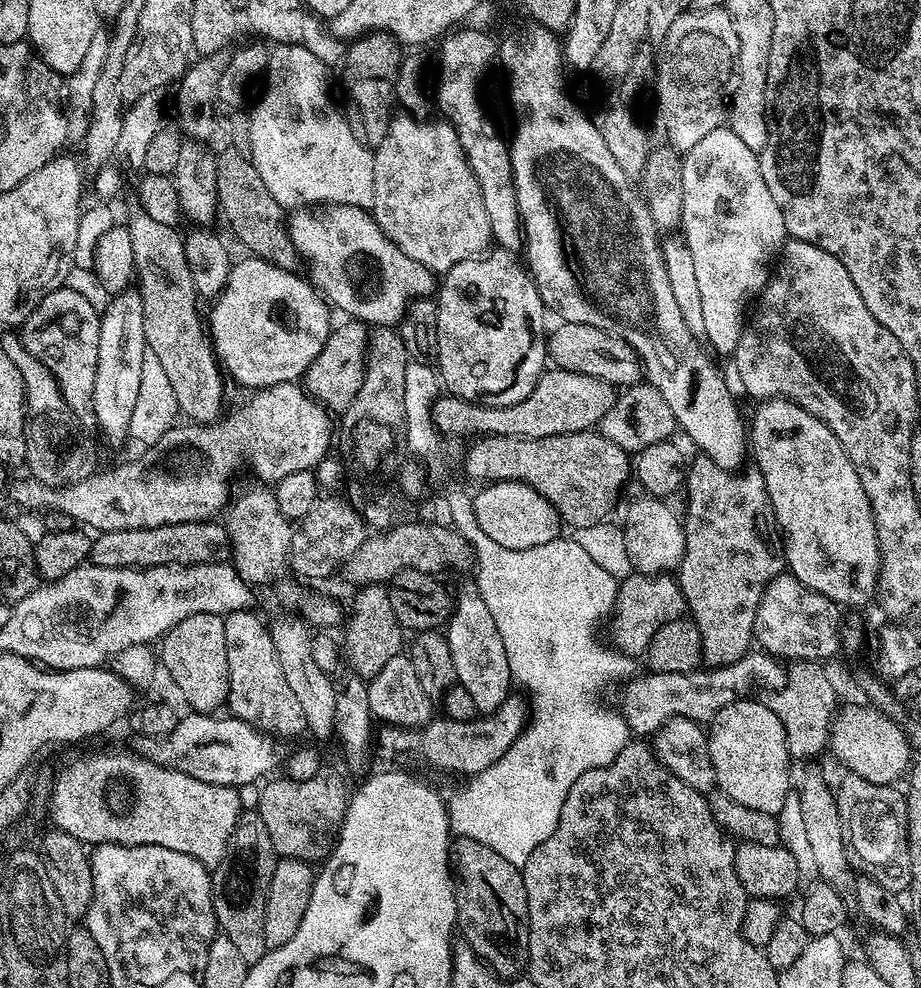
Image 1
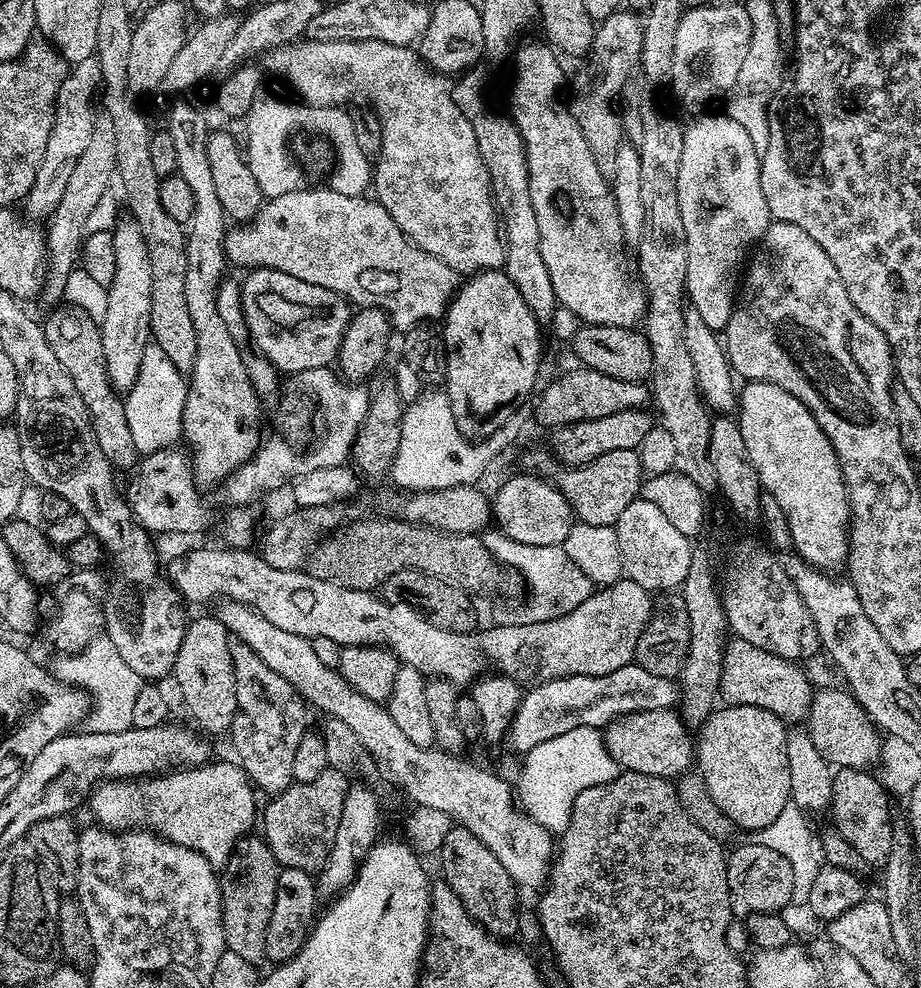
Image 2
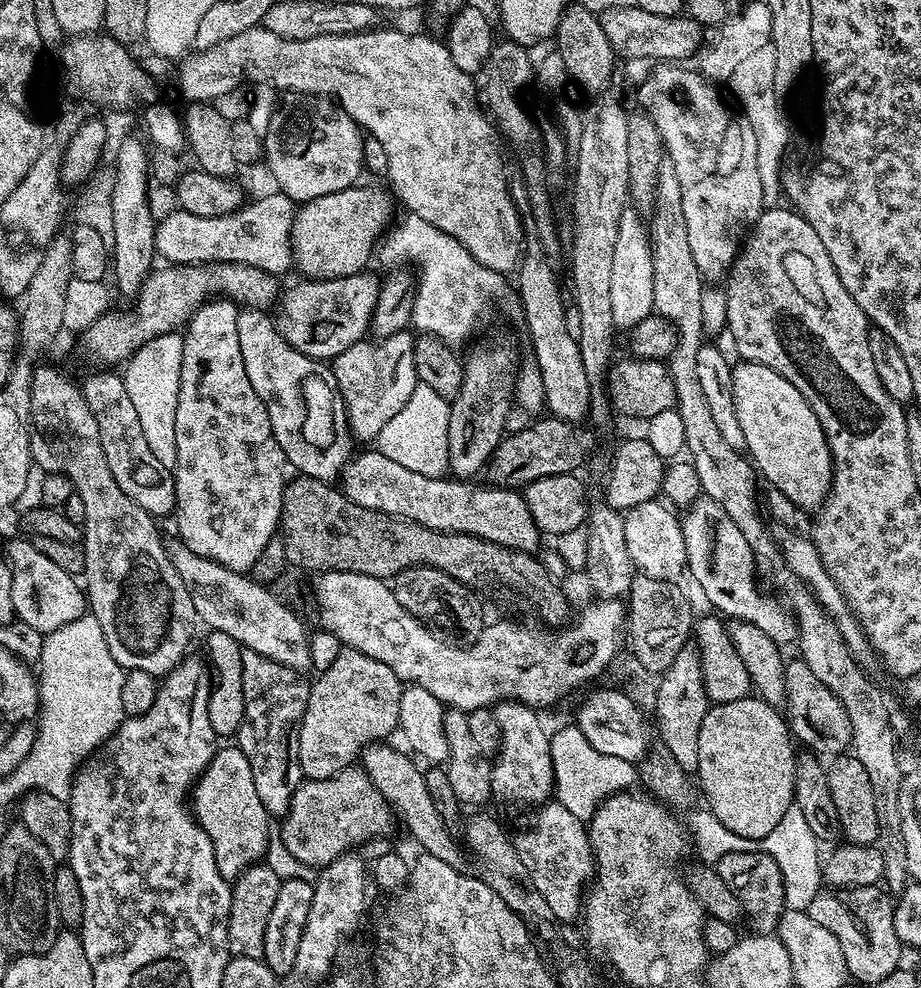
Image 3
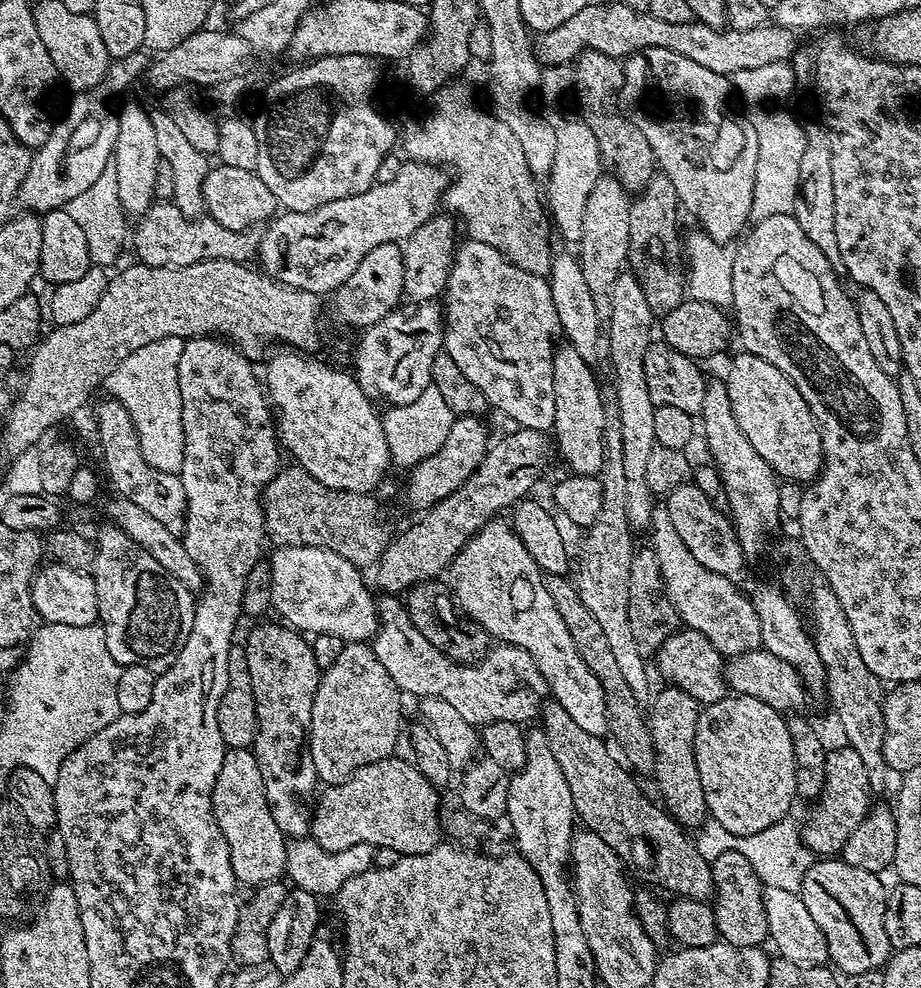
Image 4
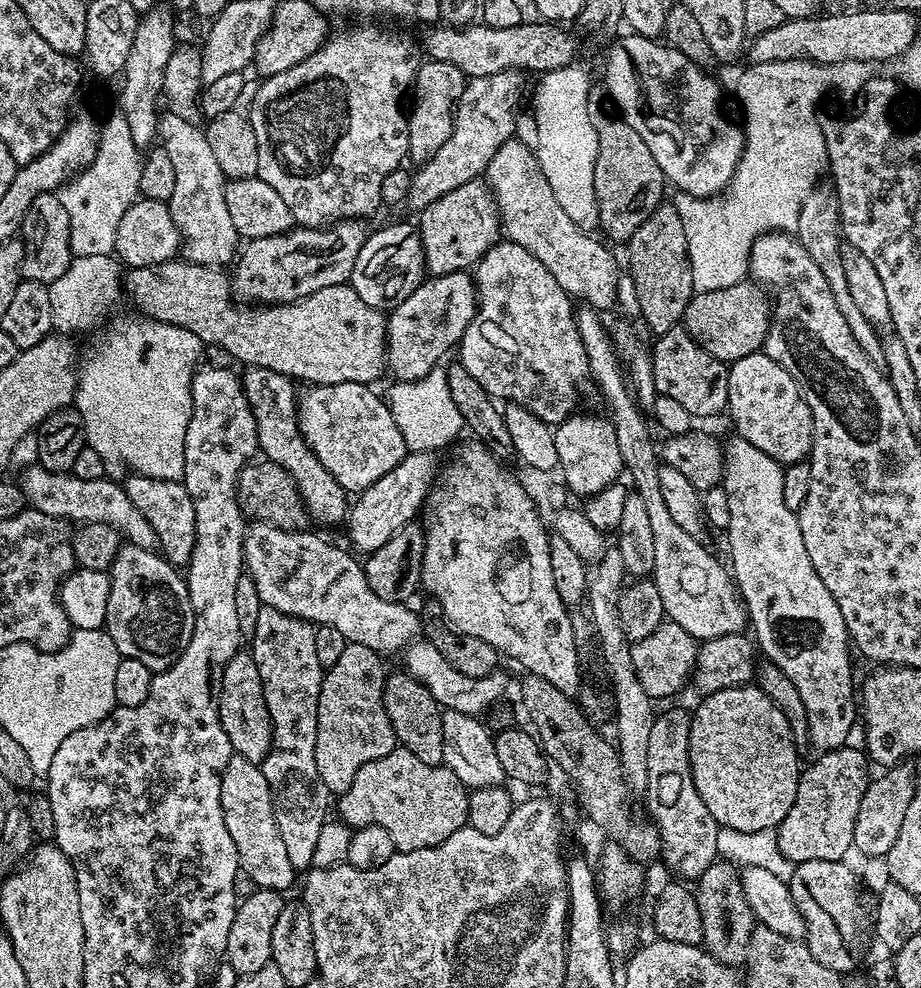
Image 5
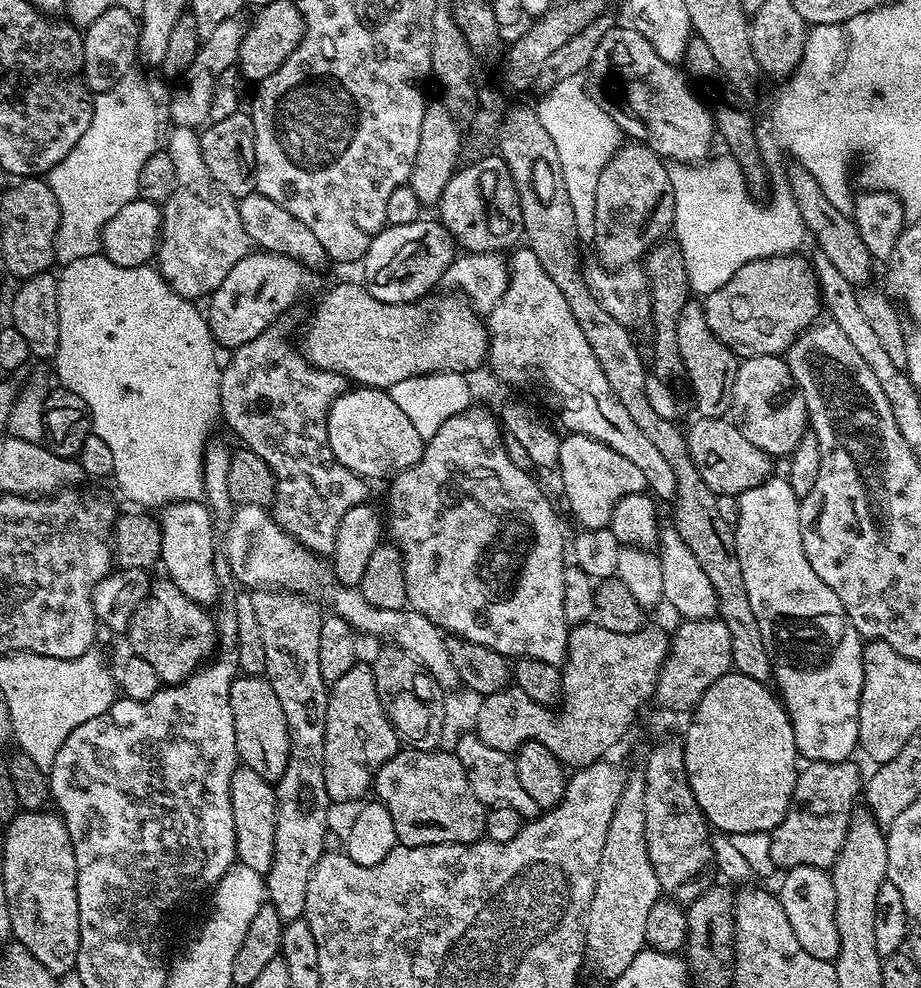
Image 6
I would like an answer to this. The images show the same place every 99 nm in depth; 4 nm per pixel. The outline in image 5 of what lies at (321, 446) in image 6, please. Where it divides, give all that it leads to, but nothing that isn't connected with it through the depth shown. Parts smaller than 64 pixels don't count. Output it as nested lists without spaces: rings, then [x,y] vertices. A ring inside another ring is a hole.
[[[249,367],[248,373],[243,373],[242,383],[246,402],[254,414],[254,422],[258,430],[259,451],[269,460],[273,460],[282,470],[294,478],[298,490],[304,499],[304,505],[309,517],[320,524],[340,524],[345,523],[350,507],[349,493],[344,491],[344,487],[318,462],[314,450],[304,441],[304,435],[300,433],[298,423],[298,391],[297,385],[292,377],[283,376],[274,370],[265,368]]]

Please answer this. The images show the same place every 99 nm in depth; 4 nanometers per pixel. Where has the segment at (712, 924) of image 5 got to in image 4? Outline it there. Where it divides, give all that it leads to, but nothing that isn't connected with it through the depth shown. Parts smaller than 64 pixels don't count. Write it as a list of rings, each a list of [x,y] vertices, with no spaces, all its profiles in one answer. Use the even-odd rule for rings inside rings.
[[[726,852],[714,858],[712,865],[712,883],[714,895],[710,901],[717,934],[723,943],[743,948],[761,947],[769,939],[766,912],[763,909],[764,884],[747,862],[743,854]]]

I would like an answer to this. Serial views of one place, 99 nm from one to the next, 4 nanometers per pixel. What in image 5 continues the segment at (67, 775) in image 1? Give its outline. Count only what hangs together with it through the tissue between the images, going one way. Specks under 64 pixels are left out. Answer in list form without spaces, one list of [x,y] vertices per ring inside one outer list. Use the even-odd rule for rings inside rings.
[[[232,755],[222,774],[222,808],[226,828],[230,830],[230,838],[234,838],[234,846],[238,850],[240,872],[248,875],[256,888],[287,893],[296,876],[298,880],[298,870],[286,855],[286,842],[282,842],[282,834],[278,834],[278,822],[274,818],[276,807],[261,765]]]

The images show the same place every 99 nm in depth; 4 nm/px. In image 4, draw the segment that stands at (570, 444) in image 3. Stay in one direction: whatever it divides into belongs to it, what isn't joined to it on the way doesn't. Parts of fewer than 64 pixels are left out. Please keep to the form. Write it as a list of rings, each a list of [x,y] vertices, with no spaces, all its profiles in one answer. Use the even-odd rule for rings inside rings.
[[[516,428],[511,431],[497,444],[496,441],[489,443],[488,452],[474,474],[470,474],[470,478],[466,478],[454,494],[442,498],[442,502],[417,515],[420,517],[405,532],[397,536],[395,533],[389,539],[386,550],[374,565],[375,587],[380,587],[381,593],[404,594],[416,584],[437,579],[460,552],[465,541],[493,519],[499,508],[515,506],[531,493],[528,491],[535,486],[540,471],[554,456],[554,448],[549,437],[538,430]]]

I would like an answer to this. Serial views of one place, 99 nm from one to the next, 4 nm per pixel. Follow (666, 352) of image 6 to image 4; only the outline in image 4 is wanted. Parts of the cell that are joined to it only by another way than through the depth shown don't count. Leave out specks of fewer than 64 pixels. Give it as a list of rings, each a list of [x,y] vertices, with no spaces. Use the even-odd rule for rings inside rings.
[[[663,174],[652,175],[648,187],[640,189],[635,199],[628,205],[630,242],[628,243],[627,263],[630,265],[632,274],[638,278],[642,286],[642,294],[646,294],[646,302],[650,304],[653,314],[663,314],[674,310],[686,299],[686,280],[682,275],[681,263],[679,266],[676,258],[676,208],[678,212],[674,182],[670,182],[670,178]]]

